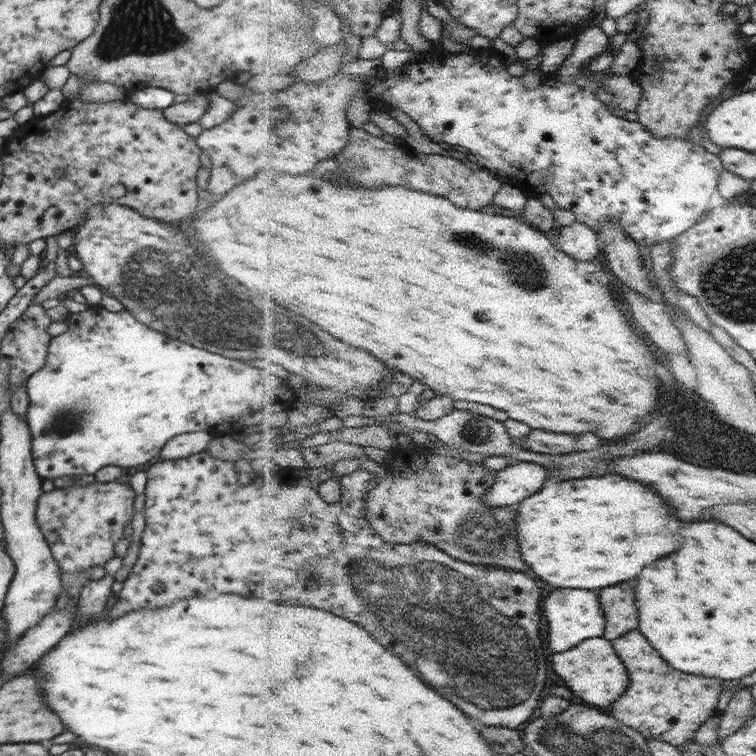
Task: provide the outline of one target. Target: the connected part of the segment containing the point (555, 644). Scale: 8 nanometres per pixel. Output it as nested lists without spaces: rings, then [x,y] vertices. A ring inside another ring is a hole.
[[[562,588],[562,590],[556,590],[547,602],[546,616],[552,626],[550,640],[552,640],[552,648],[556,652],[568,652],[588,638],[598,638],[598,636],[606,634],[608,620],[606,620],[606,612],[602,608],[598,592],[582,590],[582,588],[578,588],[578,590],[576,588],[574,590]]]

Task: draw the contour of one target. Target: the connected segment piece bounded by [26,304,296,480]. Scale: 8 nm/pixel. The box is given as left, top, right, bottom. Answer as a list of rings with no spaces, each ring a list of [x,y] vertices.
[[[89,306],[85,312],[70,313],[64,321],[68,325],[68,330],[57,337],[51,337],[47,350],[47,359],[44,366],[38,372],[32,373],[26,380],[26,391],[29,397],[29,407],[27,410],[26,422],[31,430],[31,449],[35,471],[43,480],[54,480],[60,476],[85,476],[98,472],[99,468],[109,467],[110,465],[126,467],[137,467],[152,458],[158,456],[162,447],[172,436],[184,434],[184,432],[198,432],[210,430],[220,430],[220,432],[234,432],[235,435],[245,437],[250,426],[262,424],[268,419],[272,422],[274,414],[279,413],[285,408],[290,408],[295,402],[294,382],[287,383],[280,378],[274,371],[267,373],[261,371],[253,362],[243,358],[224,358],[220,354],[212,354],[200,348],[194,348],[186,342],[172,340],[160,332],[154,332],[146,328],[144,324],[136,322],[128,307],[121,312],[109,312],[97,306]]]

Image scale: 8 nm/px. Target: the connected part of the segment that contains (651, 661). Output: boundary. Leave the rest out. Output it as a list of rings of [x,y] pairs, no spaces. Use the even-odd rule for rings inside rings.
[[[640,630],[630,632],[630,636],[622,636],[622,640],[614,640],[614,646],[618,652],[622,652],[626,666],[634,676],[634,684],[630,686],[630,692],[614,706],[612,714],[649,740],[664,740],[674,746],[686,746],[694,740],[716,710],[718,696],[723,690],[720,679],[680,672]]]

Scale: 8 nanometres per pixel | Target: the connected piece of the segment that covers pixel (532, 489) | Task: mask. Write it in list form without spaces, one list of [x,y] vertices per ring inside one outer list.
[[[524,459],[500,471],[495,487],[487,494],[487,503],[494,507],[507,506],[518,510],[527,498],[539,493],[548,480],[548,468]]]

